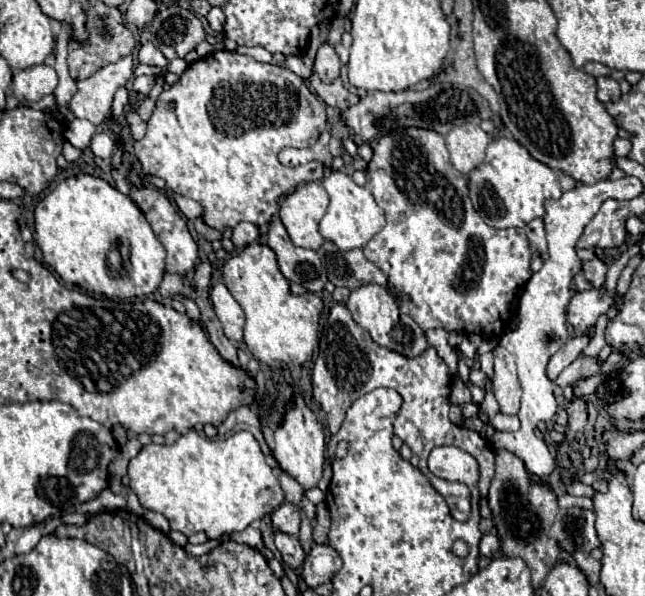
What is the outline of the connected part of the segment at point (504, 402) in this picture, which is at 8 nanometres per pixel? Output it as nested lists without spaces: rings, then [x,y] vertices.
[[[501,345],[493,349],[495,355],[495,375],[493,375],[493,393],[501,405],[501,413],[515,415],[519,411],[521,387],[515,371],[515,357]]]

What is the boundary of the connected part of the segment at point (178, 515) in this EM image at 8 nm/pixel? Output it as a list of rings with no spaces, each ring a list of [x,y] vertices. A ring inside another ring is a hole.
[[[191,429],[173,445],[145,445],[141,453],[129,461],[129,479],[131,489],[137,493],[141,505],[145,509],[161,513],[169,521],[171,531],[181,531],[187,537],[203,531],[209,539],[219,539],[227,533],[243,531],[253,521],[259,521],[261,517],[273,513],[285,501],[285,493],[277,477],[273,475],[273,469],[265,463],[265,455],[257,439],[249,431],[211,441]]]

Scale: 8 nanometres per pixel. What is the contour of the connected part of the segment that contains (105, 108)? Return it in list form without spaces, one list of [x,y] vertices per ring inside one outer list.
[[[131,55],[111,63],[91,75],[85,81],[77,81],[77,93],[73,95],[69,107],[79,119],[87,119],[93,125],[101,125],[103,119],[111,113],[113,95],[123,87],[133,75]]]

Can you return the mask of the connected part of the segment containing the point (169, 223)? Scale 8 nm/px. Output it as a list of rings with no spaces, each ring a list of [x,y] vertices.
[[[131,187],[131,197],[137,201],[137,205],[141,207],[141,211],[145,213],[151,229],[155,231],[155,235],[159,237],[159,241],[163,243],[165,251],[167,251],[167,271],[169,273],[177,273],[177,275],[187,275],[197,267],[199,255],[197,255],[197,243],[193,241],[185,217],[181,213],[177,213],[177,209],[171,205],[171,201],[165,197],[165,193],[153,189],[153,187]]]

